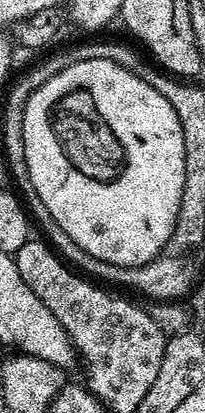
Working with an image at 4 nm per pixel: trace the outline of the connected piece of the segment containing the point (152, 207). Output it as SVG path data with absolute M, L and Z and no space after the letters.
M86 59L68 67L58 68L54 75L50 75L32 95L27 97L27 104L23 110L23 144L25 165L29 165L29 181L33 181L33 189L37 189L37 197L45 201L45 209L49 209L49 217L53 217L53 221L57 221L57 225L61 225L61 229L65 229L65 233L69 233L69 237L73 237L73 241L81 245L85 253L106 263L122 267L145 265L164 254L179 216L187 170L181 121L177 121L177 113L173 113L173 105L169 105L169 101L165 101L165 97L161 97L161 93L157 93L153 85L141 81L141 77L137 77L129 69L108 59Z

